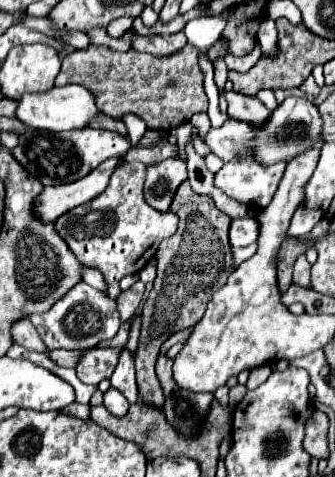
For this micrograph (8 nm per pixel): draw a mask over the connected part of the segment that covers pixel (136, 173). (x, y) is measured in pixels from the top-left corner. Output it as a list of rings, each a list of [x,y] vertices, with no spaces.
[[[122,162],[100,196],[62,214],[62,218],[54,222],[78,262],[102,272],[110,298],[118,298],[120,280],[140,272],[156,256],[158,244],[178,228],[178,216],[174,212],[158,212],[146,206],[142,194],[144,174],[146,166],[142,162]]]

